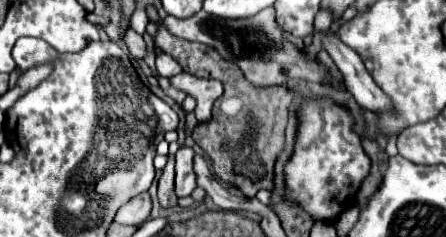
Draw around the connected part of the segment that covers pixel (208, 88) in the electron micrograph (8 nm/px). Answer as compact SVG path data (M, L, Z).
M183 72L174 76L170 80L176 88L180 88L182 92L190 94L196 98L196 118L202 120L202 114L210 114L212 112L212 104L216 98L222 96L222 82L218 80L202 80L202 78L194 78L191 74Z

